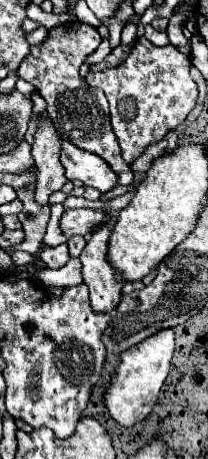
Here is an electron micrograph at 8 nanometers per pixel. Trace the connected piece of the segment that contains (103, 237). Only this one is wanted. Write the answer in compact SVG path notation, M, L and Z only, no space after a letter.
M113 223L103 225L101 229L97 227L79 257L83 263L83 283L89 287L91 307L95 313L111 313L123 295L123 285L117 285L117 273L113 273L113 267L107 261L111 229Z

